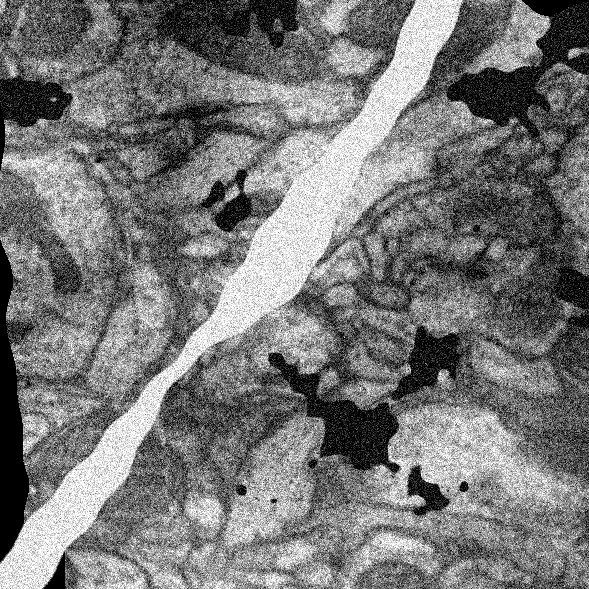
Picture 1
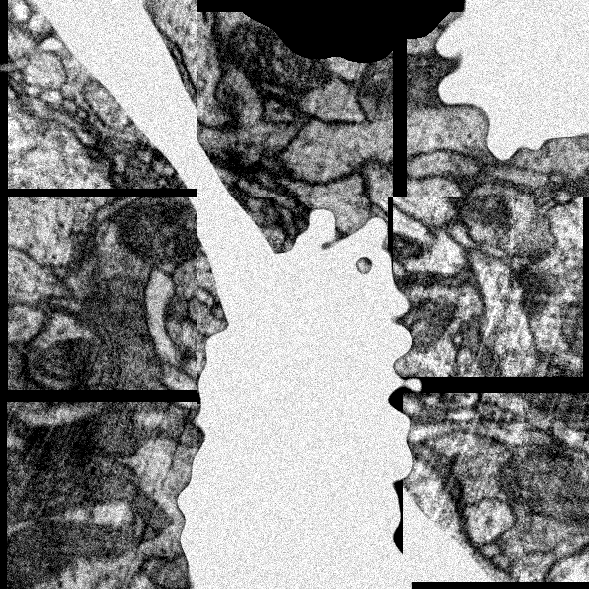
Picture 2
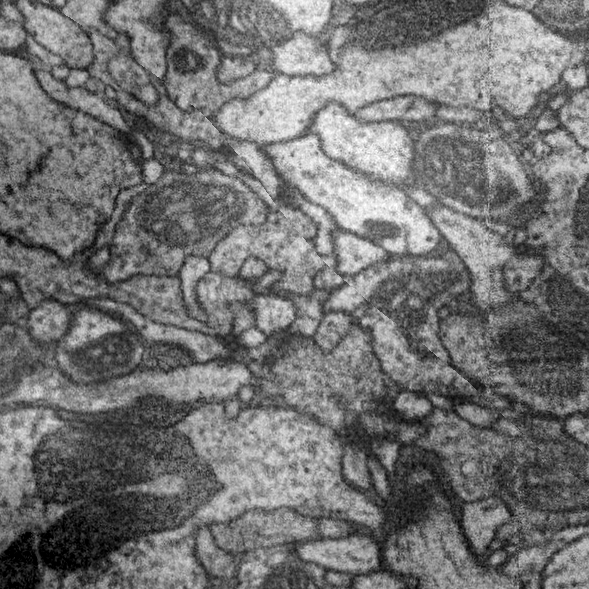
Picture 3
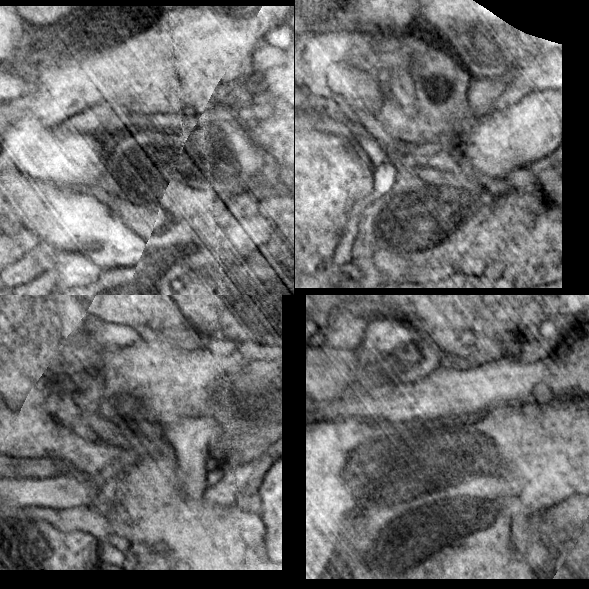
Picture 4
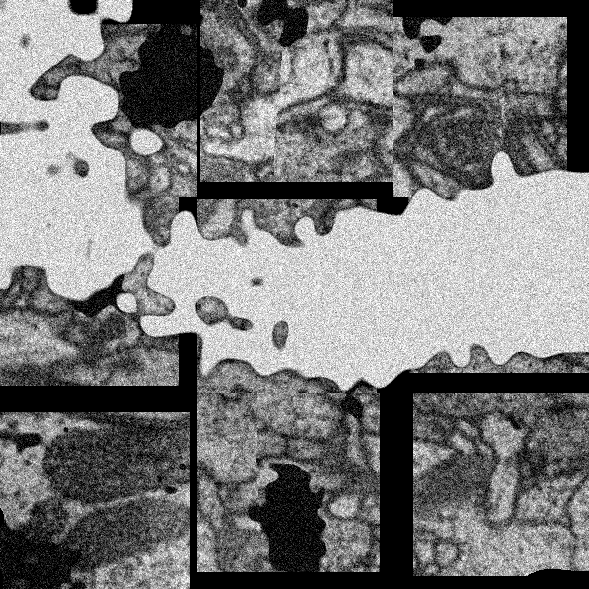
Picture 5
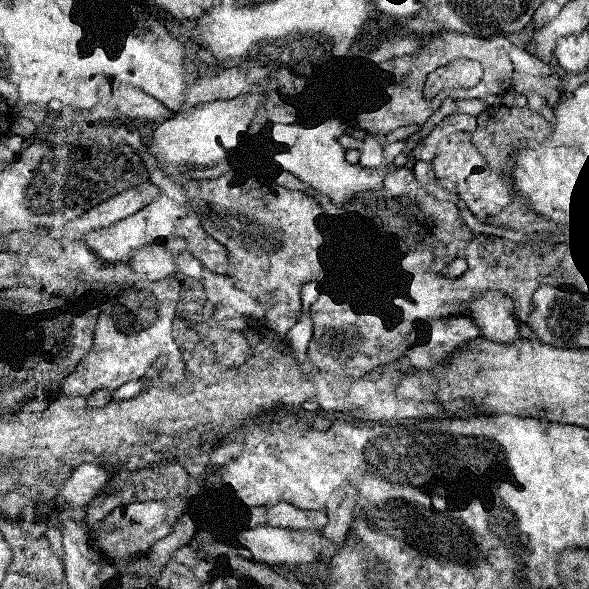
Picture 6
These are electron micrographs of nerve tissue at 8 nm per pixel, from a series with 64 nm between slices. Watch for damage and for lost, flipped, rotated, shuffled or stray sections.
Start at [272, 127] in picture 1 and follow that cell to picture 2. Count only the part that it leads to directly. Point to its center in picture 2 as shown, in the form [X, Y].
[439, 162]

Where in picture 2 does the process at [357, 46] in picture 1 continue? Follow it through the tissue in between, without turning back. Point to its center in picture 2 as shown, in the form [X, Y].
[337, 102]

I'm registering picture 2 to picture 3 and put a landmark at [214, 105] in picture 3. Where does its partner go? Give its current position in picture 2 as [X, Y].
[254, 144]

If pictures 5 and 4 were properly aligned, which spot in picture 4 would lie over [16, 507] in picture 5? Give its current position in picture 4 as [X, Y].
[322, 517]

